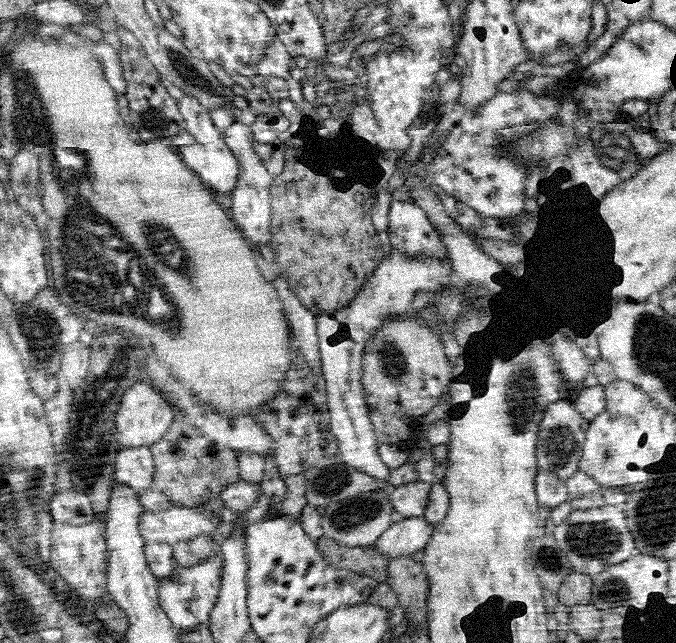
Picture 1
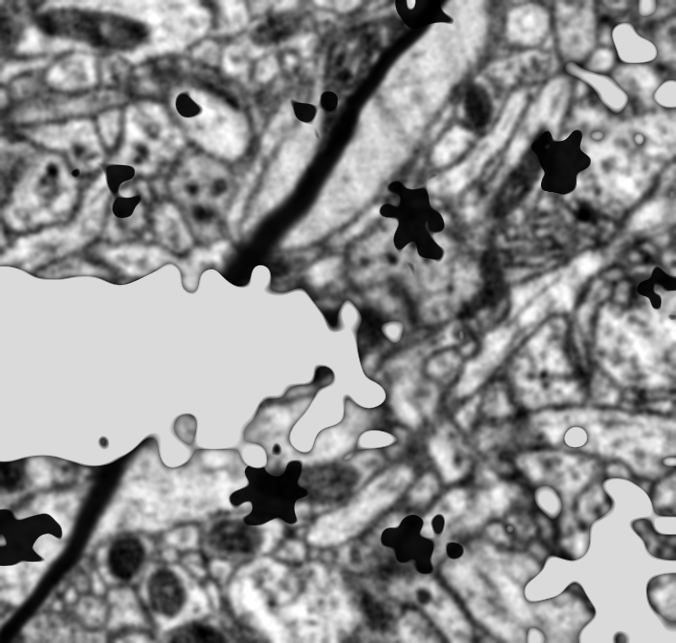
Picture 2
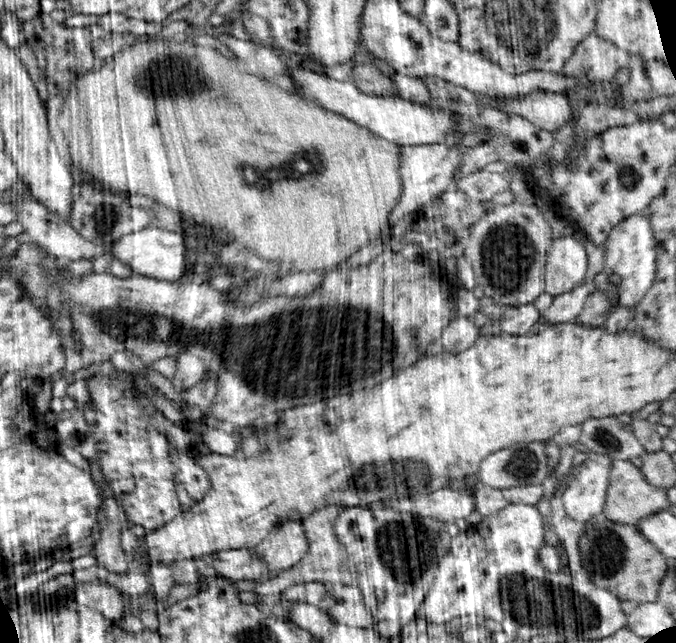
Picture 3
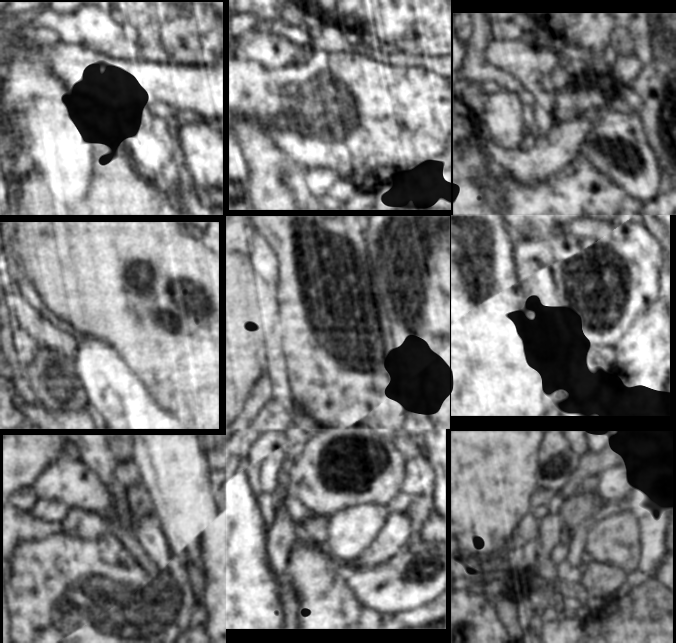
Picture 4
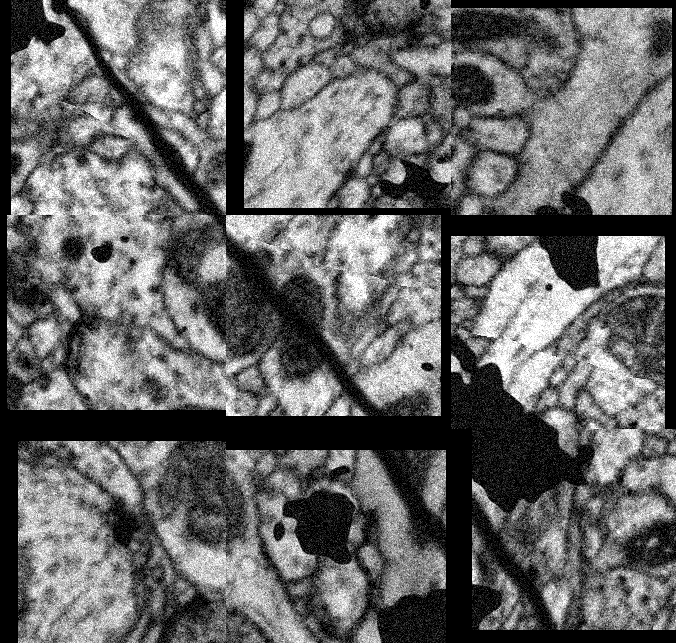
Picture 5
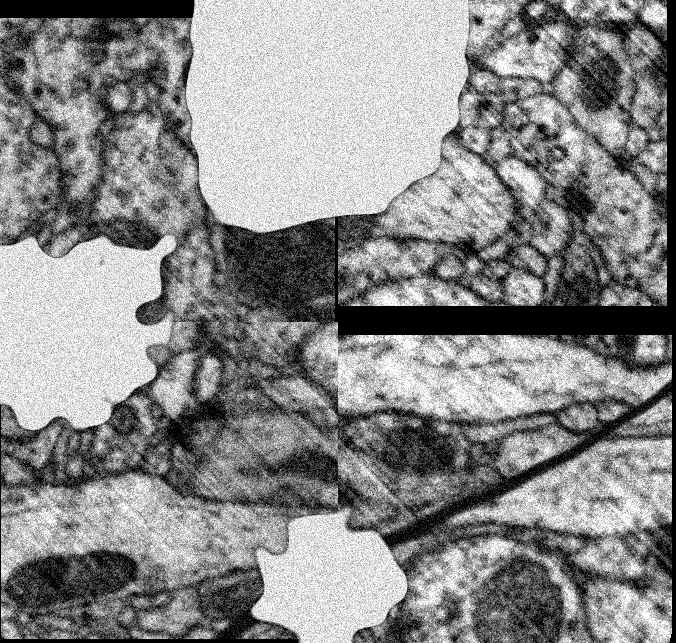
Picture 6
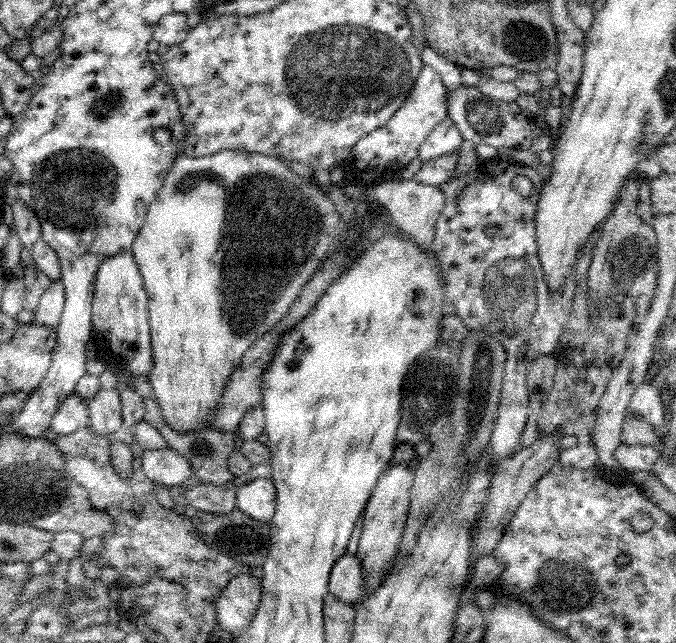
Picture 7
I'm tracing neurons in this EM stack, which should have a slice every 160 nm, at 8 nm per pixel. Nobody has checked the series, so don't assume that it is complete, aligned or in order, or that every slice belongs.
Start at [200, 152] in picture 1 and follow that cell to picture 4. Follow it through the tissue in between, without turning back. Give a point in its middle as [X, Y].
[209, 156]

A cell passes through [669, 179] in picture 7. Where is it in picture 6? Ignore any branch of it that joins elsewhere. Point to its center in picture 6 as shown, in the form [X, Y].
[184, 609]

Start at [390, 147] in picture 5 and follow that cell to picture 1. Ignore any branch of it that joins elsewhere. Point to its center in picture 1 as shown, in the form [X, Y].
[410, 500]

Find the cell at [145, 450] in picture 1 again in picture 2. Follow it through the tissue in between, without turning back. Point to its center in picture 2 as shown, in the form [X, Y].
[152, 136]

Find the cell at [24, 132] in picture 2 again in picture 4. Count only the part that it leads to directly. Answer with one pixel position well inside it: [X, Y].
[91, 526]

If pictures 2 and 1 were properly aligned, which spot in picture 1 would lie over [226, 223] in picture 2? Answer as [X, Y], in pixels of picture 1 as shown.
[209, 440]

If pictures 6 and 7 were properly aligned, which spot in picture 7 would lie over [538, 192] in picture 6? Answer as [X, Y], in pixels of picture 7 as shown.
[158, 480]

